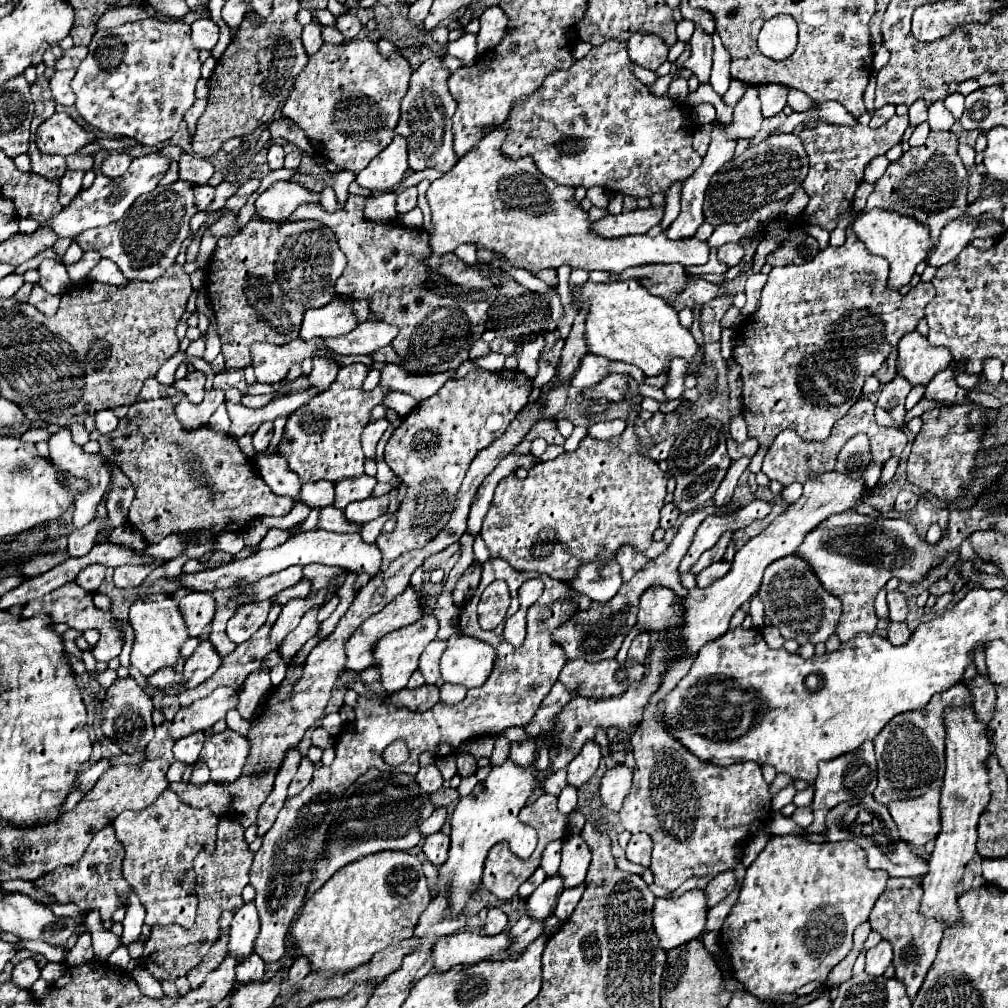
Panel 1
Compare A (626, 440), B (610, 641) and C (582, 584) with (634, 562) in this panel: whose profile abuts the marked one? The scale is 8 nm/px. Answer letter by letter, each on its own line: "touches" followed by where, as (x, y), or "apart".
A: touches (631, 548)
B: touches (637, 571)
C: touches (619, 569)

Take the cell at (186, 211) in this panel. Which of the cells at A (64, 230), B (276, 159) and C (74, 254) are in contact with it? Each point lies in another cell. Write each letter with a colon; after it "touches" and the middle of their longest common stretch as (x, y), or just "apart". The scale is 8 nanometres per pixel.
A: touches (106, 225)
B: apart
C: touches (79, 245)

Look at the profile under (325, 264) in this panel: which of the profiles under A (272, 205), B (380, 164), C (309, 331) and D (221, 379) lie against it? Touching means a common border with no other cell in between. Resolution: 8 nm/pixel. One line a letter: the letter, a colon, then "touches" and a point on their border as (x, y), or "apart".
A: touches (272, 220)
B: apart
C: touches (310, 310)
D: touches (234, 368)

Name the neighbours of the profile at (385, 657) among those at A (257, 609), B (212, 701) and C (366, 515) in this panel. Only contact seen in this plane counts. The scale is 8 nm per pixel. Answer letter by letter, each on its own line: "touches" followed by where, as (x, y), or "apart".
A: apart
B: apart
C: apart

